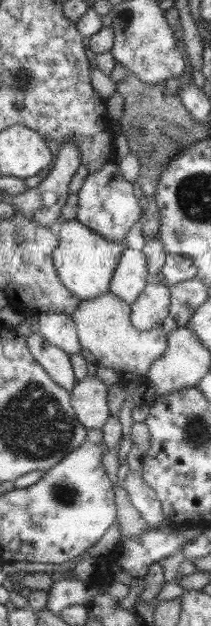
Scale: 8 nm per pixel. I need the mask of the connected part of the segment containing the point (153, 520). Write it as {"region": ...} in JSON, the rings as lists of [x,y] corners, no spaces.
{"region":[[[129,471],[121,485],[127,490],[131,504],[146,520],[148,528],[153,529],[167,520],[156,492],[142,479],[141,471]]]}

